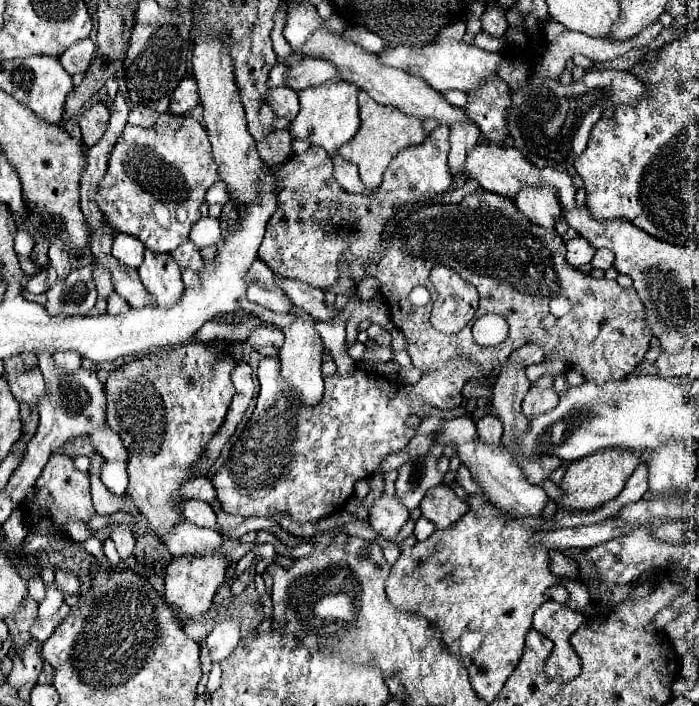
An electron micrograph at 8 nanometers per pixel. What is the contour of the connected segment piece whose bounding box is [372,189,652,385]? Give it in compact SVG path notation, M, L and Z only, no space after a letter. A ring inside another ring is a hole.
M484 189L470 193L460 203L454 203L454 205L448 203L448 205L420 207L418 213L410 215L400 225L400 237L392 237L388 247L384 247L382 259L378 261L376 267L372 267L372 277L376 277L382 283L382 295L386 303L390 305L392 321L408 339L408 353L410 353L414 367L420 369L420 357L428 357L428 365L424 365L428 367L428 373L442 369L454 357L464 357L464 359L486 357L486 367L482 365L482 373L492 379L496 377L500 367L508 361L508 355L514 349L526 343L536 343L546 351L546 355L558 355L568 367L580 371L586 377L586 381L602 385L604 381L624 379L626 375L630 375L634 367L644 359L644 353L648 351L648 343L652 339L650 327L644 323L644 305L634 287L624 289L616 281L596 279L574 269L572 265L566 263L564 241L554 229L532 225L522 213L518 213L512 199L484 191ZM434 265L446 265L454 269L452 270L454 273L460 273L464 281L472 283L478 289L480 305L478 305L474 319L482 317L484 313L498 313L506 317L510 331L504 343L496 347L476 345L472 331L470 331L472 323L468 323L460 331L460 335L452 335L452 337L436 331L430 325L434 285L428 279L428 273ZM416 285L424 285L432 295L430 303L424 309L422 307L414 309L408 301L408 293Z

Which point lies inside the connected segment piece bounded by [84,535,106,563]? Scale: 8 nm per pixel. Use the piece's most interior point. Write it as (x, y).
(94, 545)

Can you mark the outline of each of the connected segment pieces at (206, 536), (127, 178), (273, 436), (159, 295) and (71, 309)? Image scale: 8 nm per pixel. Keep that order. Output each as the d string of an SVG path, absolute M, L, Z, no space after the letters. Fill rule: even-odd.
M182 521L178 529L160 537L172 555L210 555L222 551L222 535L216 529L206 529Z
M164 113L150 129L136 125L124 127L122 137L112 149L106 177L102 179L96 193L96 203L116 233L134 235L156 253L172 253L178 245L188 241L192 225L200 219L200 205L204 201L204 195L216 181L218 171L206 129L194 117L188 115L176 117ZM156 203L166 203L166 209L154 209Z
M264 357L258 365L260 395L256 409L246 425L244 437L234 443L230 461L222 465L212 477L212 485L218 491L218 501L226 513L242 517L270 517L274 513L290 515L296 523L318 521L332 515L352 495L356 481L370 477L378 471L384 455L400 451L416 433L416 423L408 427L412 415L420 417L420 401L410 399L400 383L390 383L382 375L372 373L350 373L346 377L332 375L324 379L324 397L318 405L302 405L300 399L288 389L280 377L280 363L276 357Z
M146 249L144 261L138 267L142 285L154 295L160 307L172 307L184 293L180 267L170 255L156 255Z
M92 265L72 269L64 281L48 289L46 309L50 315L88 315L96 305Z

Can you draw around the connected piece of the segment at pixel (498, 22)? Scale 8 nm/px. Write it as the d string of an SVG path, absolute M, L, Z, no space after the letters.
M490 5L482 17L482 31L492 35L492 37L504 37L506 29L508 29L508 21L506 21L506 9L502 5Z

